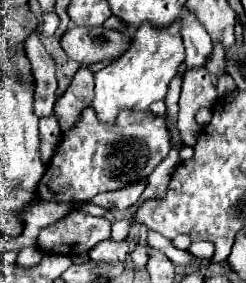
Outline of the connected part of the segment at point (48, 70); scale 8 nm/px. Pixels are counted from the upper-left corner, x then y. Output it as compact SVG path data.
M32 30L32 34L26 38L26 54L34 66L34 76L36 76L36 104L34 110L36 114L50 116L54 102L56 102L56 76L54 76L54 62L50 54L44 50L38 30Z

